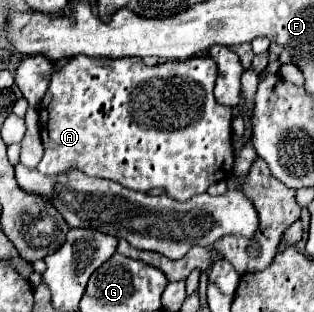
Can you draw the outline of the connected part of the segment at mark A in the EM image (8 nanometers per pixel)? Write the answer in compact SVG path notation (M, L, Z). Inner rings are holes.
M74 56L64 68L54 70L52 74L52 82L50 88L40 104L40 134L42 134L42 144L44 144L44 156L38 164L38 172L46 174L46 176L58 176L58 174L66 174L70 170L80 170L86 176L96 176L96 178L108 178L114 180L126 188L138 190L138 192L148 192L152 188L164 188L166 194L178 202L186 202L198 194L204 194L212 184L220 182L220 180L228 180L232 176L234 170L234 148L232 148L232 108L218 104L214 94L212 94L212 86L216 82L218 76L218 68L216 62L210 56L194 56L188 60L172 60L172 62L164 62L164 64L156 64L152 68L144 66L140 62L140 58L90 58L90 56Z

